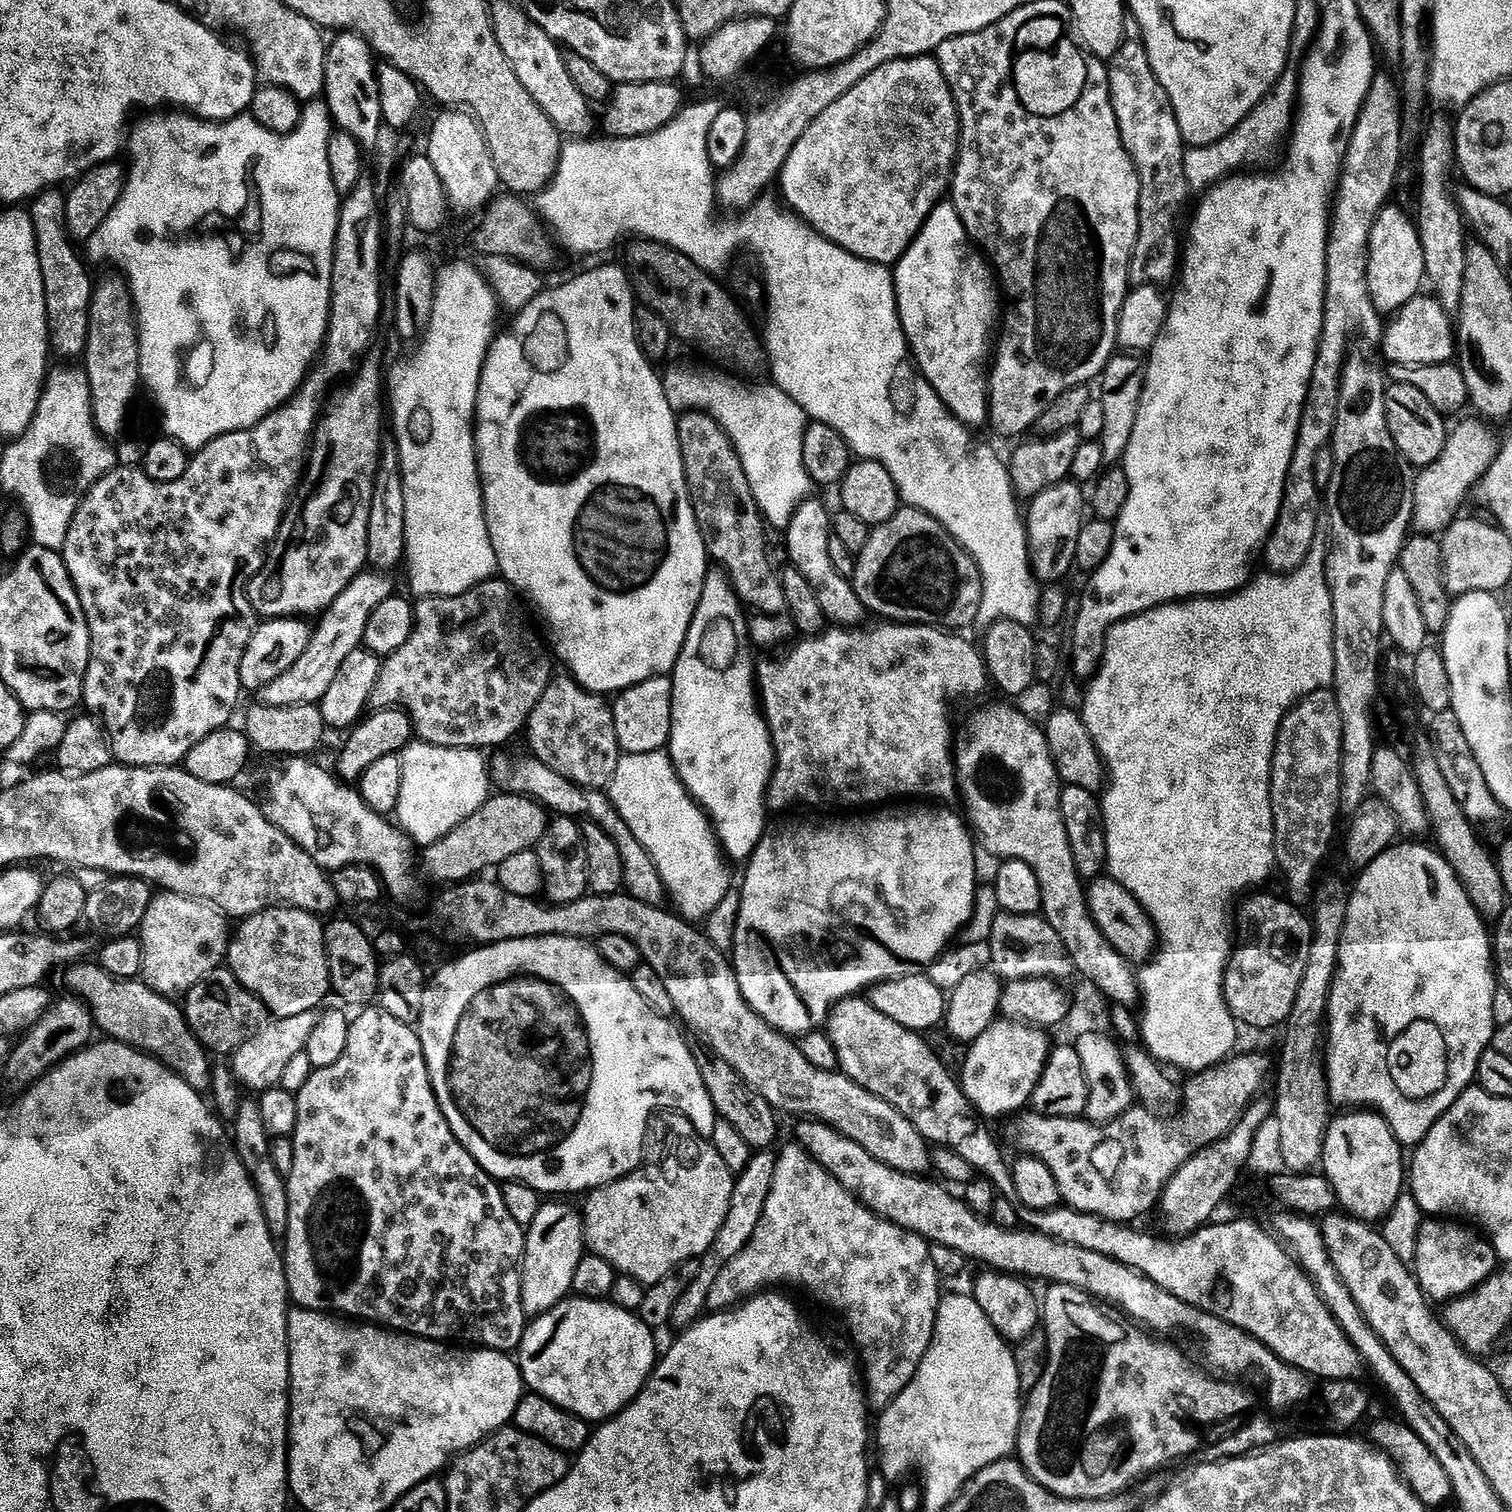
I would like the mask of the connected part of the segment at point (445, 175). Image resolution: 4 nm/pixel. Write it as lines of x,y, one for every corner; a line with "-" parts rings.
444,110
432,124
426,155
448,195
448,203
460,212
476,212
488,207
501,187
498,170
490,158
480,125
475,116
464,110

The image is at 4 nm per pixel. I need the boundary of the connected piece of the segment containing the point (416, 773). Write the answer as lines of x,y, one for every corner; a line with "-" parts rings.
413,742
399,753
402,794
394,816
413,845
438,842
488,801
490,764
484,756
483,751
475,748
447,748
423,742

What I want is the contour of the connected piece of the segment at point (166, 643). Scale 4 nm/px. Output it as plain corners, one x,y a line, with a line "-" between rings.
368,178
360,179
358,186
354,186
354,190
343,197
338,218
334,266
332,267
332,313
328,319
328,335
322,349
322,359
304,377
300,391
287,404
281,404
276,411
270,413
265,420
260,420
253,428
243,428
241,432
228,432
225,436
214,438
189,459
186,474
182,474
182,478
178,478
174,482
165,484
154,482
140,466
113,468
85,494
84,500
78,506
77,513
74,514
62,555
66,570
74,582
78,598
82,602
82,610
86,614
86,622
92,639
93,660
88,664
88,673
84,679
82,704
93,717
98,718
104,725
104,731
108,734
108,743
112,745
113,757
127,767
171,768
183,765
190,750
194,750
194,746
198,742
202,742
202,738
214,734
220,728
229,727
231,720
228,719
236,712
236,703
239,702
240,695
242,695
240,687
242,654
246,654
246,646
250,646
250,638
258,623
257,609
248,601
248,596
244,593
244,580
240,575
252,576
264,568
264,547
279,534
280,523
284,520
284,507
287,506
288,499
291,498
292,491
296,488
296,483
299,480
301,483
302,477
305,475
306,457
310,452
312,433
316,431
316,425
322,415
322,405
330,396
328,387
335,380
343,381
349,377
365,353
369,351
368,343
371,342
372,335
376,332
376,323
380,320
381,208
381,201
375,194
375,183

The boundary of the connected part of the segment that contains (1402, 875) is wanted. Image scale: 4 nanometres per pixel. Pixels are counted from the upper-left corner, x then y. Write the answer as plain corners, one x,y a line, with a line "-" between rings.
1397,842
1359,873
1356,889
1353,887
1348,897
1326,1017
1327,1099
1333,1105
1341,1104
1339,1107
1344,1110
1379,1112
1401,1146
1419,1146
1428,1131
1444,1117
1446,1110
1450,1110
1453,1102
1476,1080
1478,1062
1482,1054
1491,1049
1492,1035
1498,1027
1494,1022
1494,994
1498,987
1498,976
1494,971
1494,940
1490,935
1489,925
1471,904
1446,858
1435,847
1427,848
1422,843
1424,842

